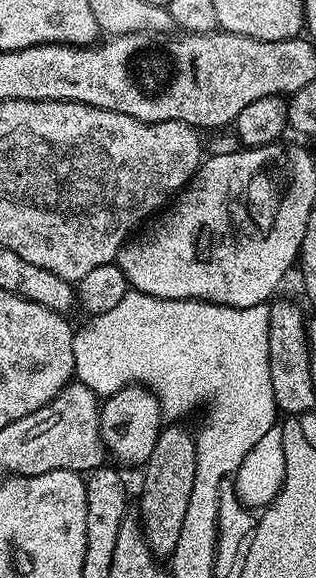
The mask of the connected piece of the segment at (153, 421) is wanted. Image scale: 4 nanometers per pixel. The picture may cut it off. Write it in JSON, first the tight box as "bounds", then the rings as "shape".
{"bounds":[99,386,163,467],"shape":[[[134,386],[108,395],[100,403],[101,423],[99,432],[110,459],[118,458],[120,465],[144,467],[146,460],[155,452],[155,440],[163,429],[161,405],[156,394],[149,391],[147,386]]]}

